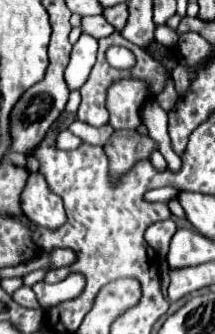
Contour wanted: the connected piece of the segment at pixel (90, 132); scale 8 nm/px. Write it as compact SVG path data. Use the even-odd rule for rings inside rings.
M77 119L69 126L68 129L74 135L81 138L82 142L100 146L104 146L107 141L107 137L110 137L114 132L114 129L110 124L97 128L88 124L83 124L83 122Z

